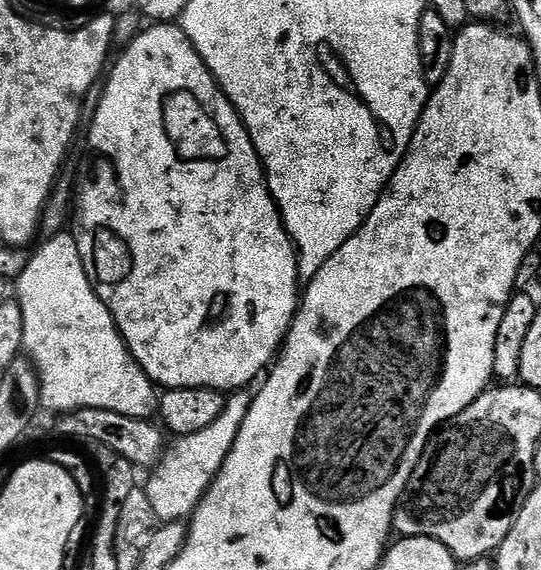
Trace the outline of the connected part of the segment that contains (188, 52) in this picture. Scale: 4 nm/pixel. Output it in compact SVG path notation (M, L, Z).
M156 22L148 27L137 32L130 43L123 45L121 52L124 53L117 58L116 65L114 60L107 73L108 85L100 96L92 129L88 132L88 165L84 168L85 176L80 180L80 232L75 233L75 238L80 247L84 269L98 298L102 298L102 302L110 310L132 357L153 382L165 389L238 390L234 388L250 383L260 371L263 373L277 359L288 338L288 330L296 319L298 297L302 292L296 246L284 229L284 220L280 217L280 209L276 207L276 200L268 188L260 155L252 144L250 134L244 129L243 120L236 113L235 106L229 102L227 94L216 85L216 79L202 62L190 38L186 38L183 28L176 22Z

